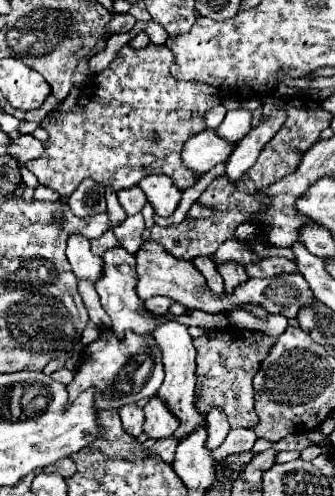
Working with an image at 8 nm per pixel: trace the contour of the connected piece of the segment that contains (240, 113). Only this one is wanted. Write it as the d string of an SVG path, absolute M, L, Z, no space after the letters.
M233 110L227 112L221 126L215 130L219 138L227 140L229 144L237 144L247 132L251 130L251 112L249 110Z

